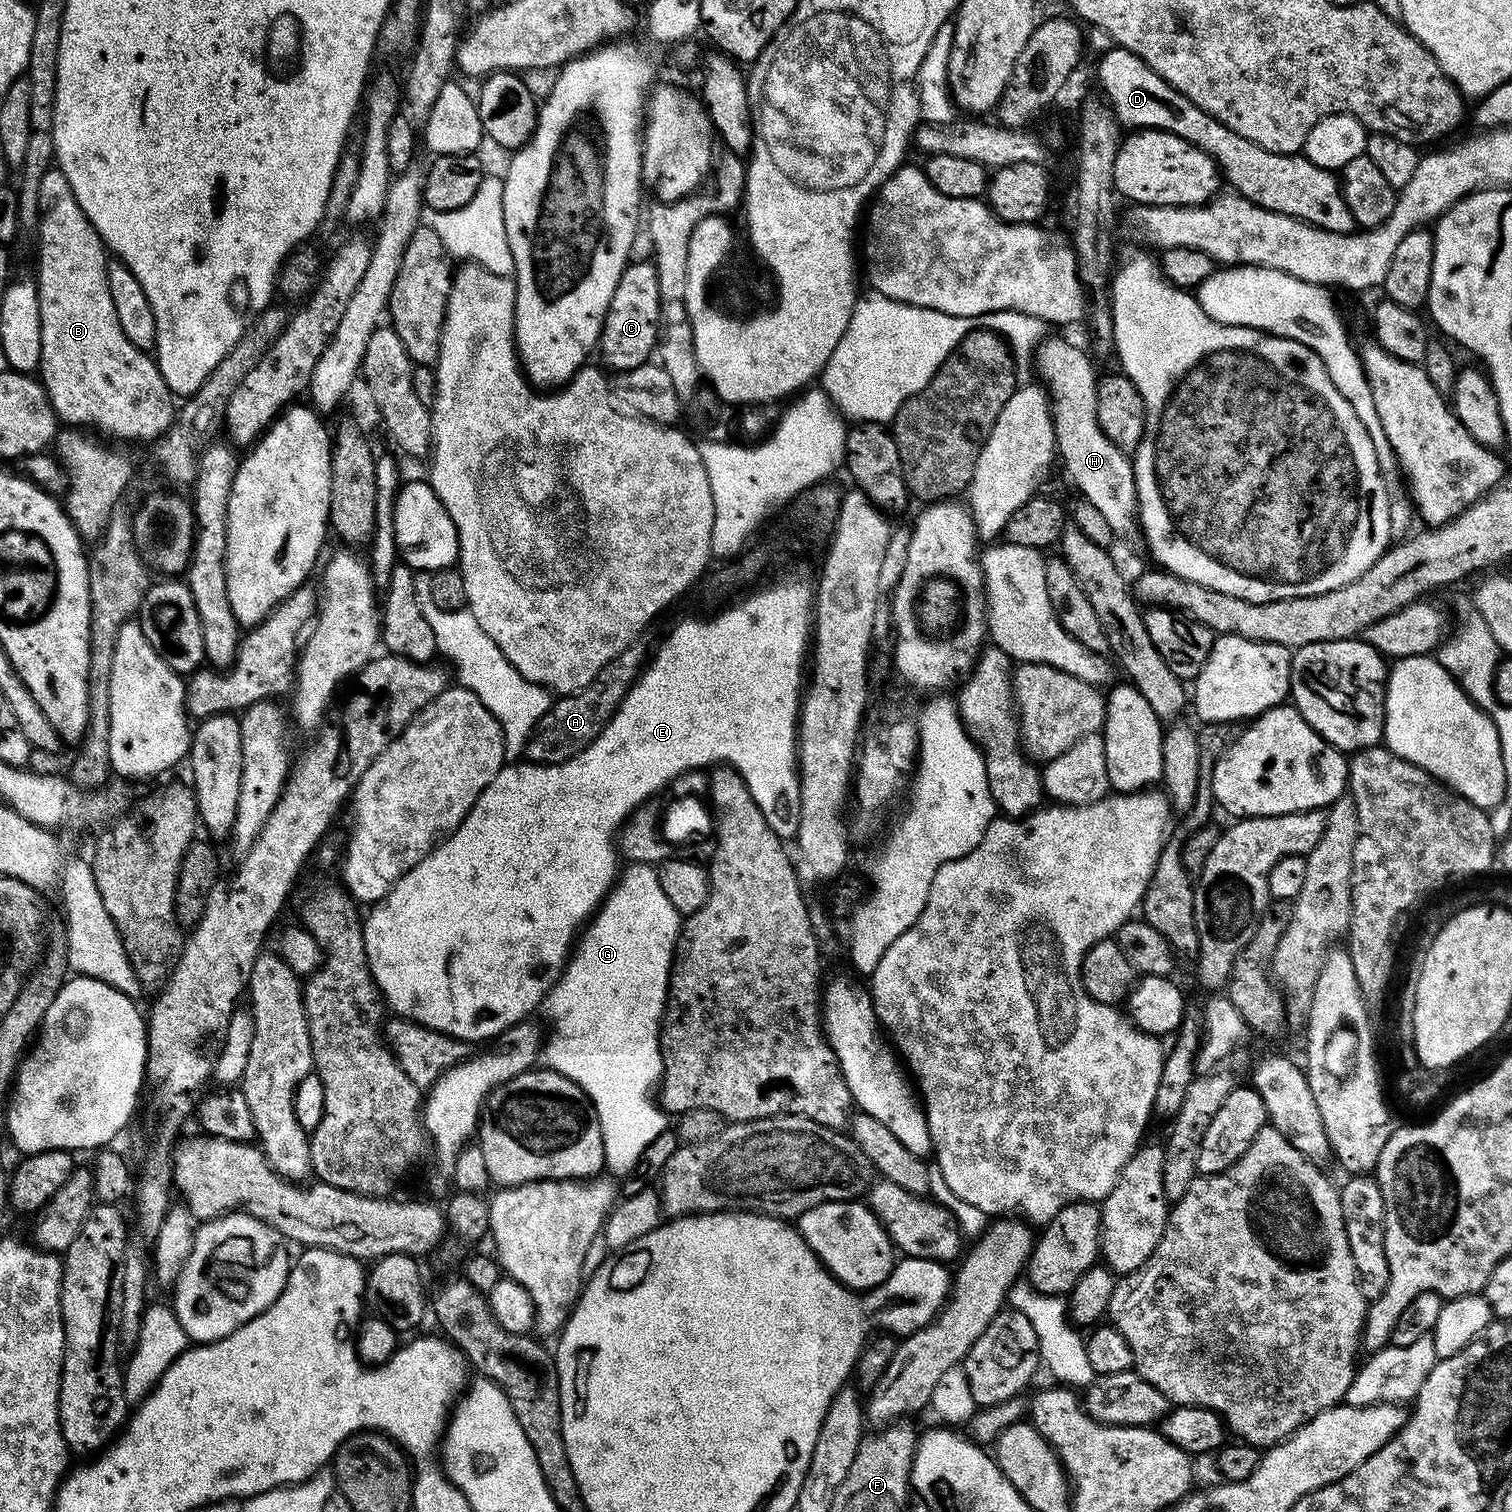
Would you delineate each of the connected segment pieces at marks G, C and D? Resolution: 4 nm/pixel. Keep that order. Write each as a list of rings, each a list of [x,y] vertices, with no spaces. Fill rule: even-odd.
[[[628,864],[625,869],[625,872],[623,869],[619,873],[616,883],[608,891],[608,895],[604,897],[603,904],[596,909],[592,919],[579,933],[568,957],[568,963],[564,965],[564,973],[556,979],[556,985],[544,996],[542,1013],[544,1012],[545,1018],[552,1023],[553,1036],[549,1040],[547,1037],[543,1041],[539,1058],[539,1063],[543,1067],[570,1078],[570,1082],[574,1082],[588,1095],[588,1101],[592,1103],[592,1109],[600,1120],[602,1142],[604,1143],[604,1162],[607,1171],[613,1172],[613,1174],[611,1173],[613,1177],[624,1176],[628,1171],[631,1173],[635,1169],[642,1150],[646,1150],[646,1146],[650,1146],[650,1142],[654,1142],[654,1138],[658,1138],[658,1134],[665,1132],[670,1124],[669,1117],[654,1099],[653,1092],[657,1085],[661,1083],[664,1074],[664,1067],[662,1066],[664,1055],[660,1053],[660,1021],[664,1019],[664,1005],[668,1003],[668,976],[672,972],[672,957],[676,951],[676,940],[680,936],[680,925],[682,923],[678,910],[674,910],[674,906],[670,906],[670,901],[667,900],[661,884],[658,883],[658,874],[653,865]]]
[[[647,259],[629,262],[624,267],[618,286],[614,286],[614,298],[610,298],[608,313],[600,331],[598,356],[612,367],[613,373],[634,370],[649,363],[658,348],[660,338],[660,295],[655,263]]]
[[[1119,46],[1109,47],[1109,52],[1100,60],[1100,88],[1112,109],[1113,116],[1125,129],[1163,128],[1173,132],[1186,142],[1197,144],[1203,152],[1212,155],[1223,179],[1233,184],[1239,195],[1251,204],[1266,210],[1297,216],[1316,228],[1331,232],[1350,232],[1357,227],[1356,219],[1350,214],[1344,196],[1340,192],[1340,181],[1329,169],[1314,166],[1303,154],[1274,154],[1262,150],[1250,138],[1234,134],[1230,126],[1218,122],[1206,110],[1194,106],[1186,94],[1174,90],[1138,54]],[[1108,95],[1108,96],[1107,96]],[[1128,127],[1128,128],[1127,128]]]

